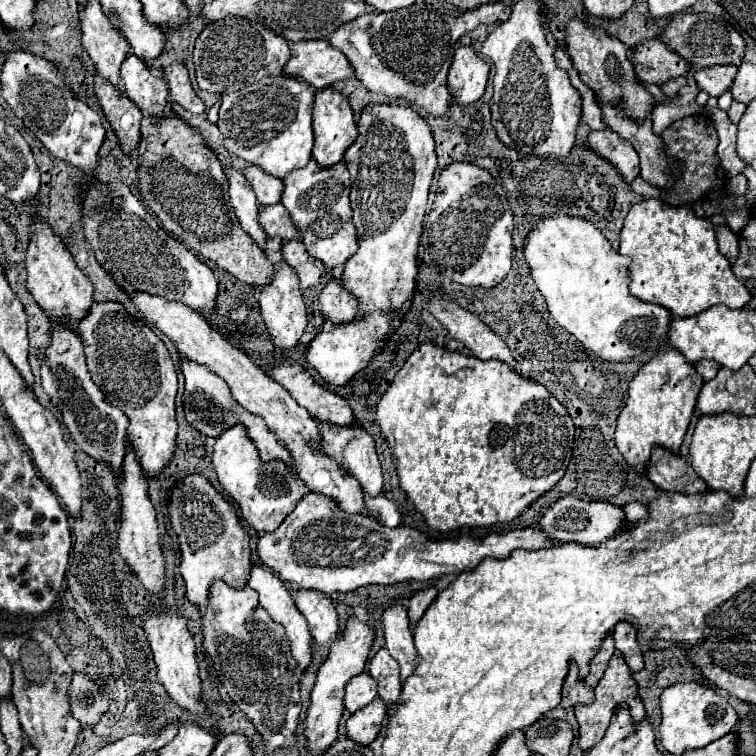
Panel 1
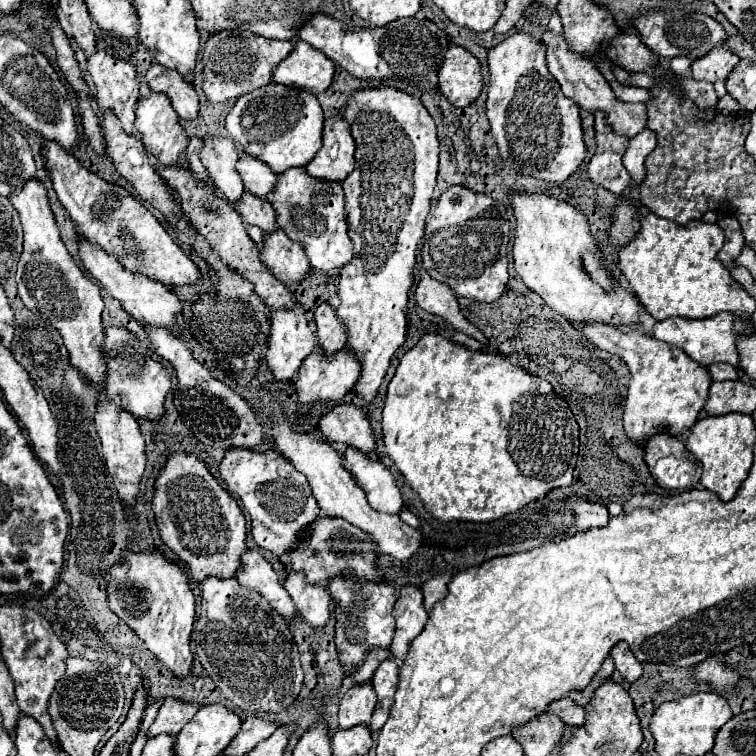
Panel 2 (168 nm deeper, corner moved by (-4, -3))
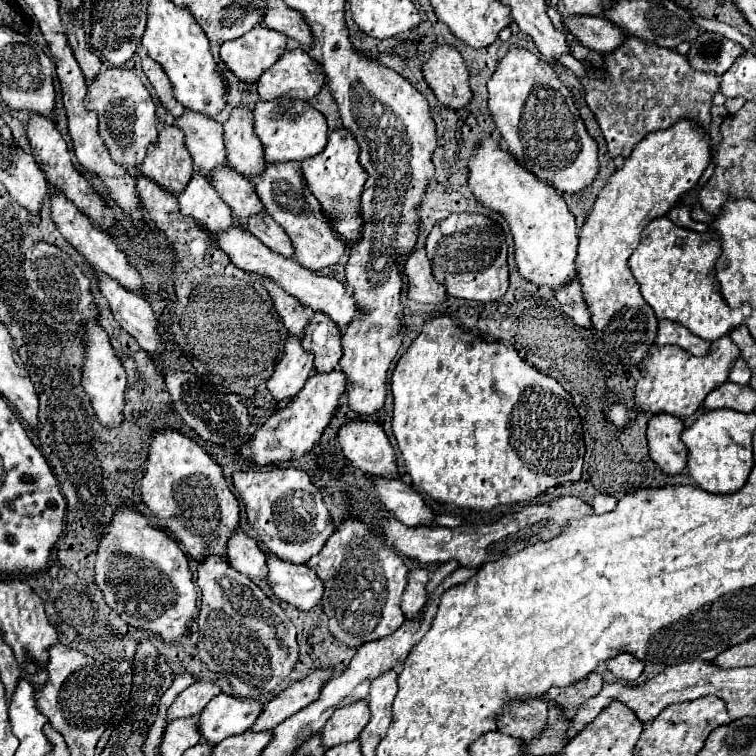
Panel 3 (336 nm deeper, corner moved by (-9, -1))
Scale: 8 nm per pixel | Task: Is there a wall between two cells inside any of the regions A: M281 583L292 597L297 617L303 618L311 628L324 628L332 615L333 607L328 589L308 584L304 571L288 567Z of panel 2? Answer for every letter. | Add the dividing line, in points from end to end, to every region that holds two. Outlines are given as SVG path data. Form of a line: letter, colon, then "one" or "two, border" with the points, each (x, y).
A: one

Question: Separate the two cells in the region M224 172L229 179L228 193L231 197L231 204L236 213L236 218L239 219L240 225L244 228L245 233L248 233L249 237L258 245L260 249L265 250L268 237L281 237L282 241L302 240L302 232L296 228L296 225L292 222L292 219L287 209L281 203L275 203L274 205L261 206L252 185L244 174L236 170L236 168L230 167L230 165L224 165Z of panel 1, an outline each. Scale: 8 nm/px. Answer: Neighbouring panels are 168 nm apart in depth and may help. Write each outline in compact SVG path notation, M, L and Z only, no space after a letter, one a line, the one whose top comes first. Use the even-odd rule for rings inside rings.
M224 165L224 172L229 179L228 193L236 218L239 219L245 233L252 237L260 249L265 250L269 236L264 230L264 226L259 223L261 205L252 185L244 174L230 165Z
M282 202L261 206L259 223L270 237L281 237L285 242L302 240L302 232L296 228Z

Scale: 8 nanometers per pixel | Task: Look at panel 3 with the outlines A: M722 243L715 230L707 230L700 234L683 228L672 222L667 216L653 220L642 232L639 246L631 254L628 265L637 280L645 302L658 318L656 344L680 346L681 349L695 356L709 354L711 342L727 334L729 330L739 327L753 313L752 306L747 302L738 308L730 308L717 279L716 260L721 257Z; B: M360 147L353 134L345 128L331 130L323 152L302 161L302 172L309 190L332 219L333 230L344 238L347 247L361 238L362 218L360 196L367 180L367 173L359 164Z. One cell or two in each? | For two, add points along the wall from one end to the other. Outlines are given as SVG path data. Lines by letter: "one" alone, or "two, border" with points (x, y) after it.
A: two, border (658, 319), (665, 318), (676, 321), (688, 327), (698, 336), (711, 341)
B: one

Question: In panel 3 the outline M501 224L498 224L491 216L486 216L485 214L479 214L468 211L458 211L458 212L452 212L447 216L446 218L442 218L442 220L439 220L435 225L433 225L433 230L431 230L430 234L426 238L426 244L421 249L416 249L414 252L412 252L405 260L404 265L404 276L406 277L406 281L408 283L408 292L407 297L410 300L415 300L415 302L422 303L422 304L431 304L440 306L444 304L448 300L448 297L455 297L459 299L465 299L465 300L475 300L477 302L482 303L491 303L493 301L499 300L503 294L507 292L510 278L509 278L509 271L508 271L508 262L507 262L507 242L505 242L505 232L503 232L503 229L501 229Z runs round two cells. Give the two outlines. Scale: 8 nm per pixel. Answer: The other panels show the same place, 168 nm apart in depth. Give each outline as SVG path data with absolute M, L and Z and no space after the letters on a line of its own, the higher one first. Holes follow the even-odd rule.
M468 211L452 212L435 225L426 238L425 251L431 264L432 274L437 282L445 285L448 297L491 303L499 300L507 292L510 278L507 262L507 242L505 232L491 216Z
M425 247L414 250L405 260L404 276L407 279L407 297L410 300L436 306L448 300L445 285L441 285L433 277Z

